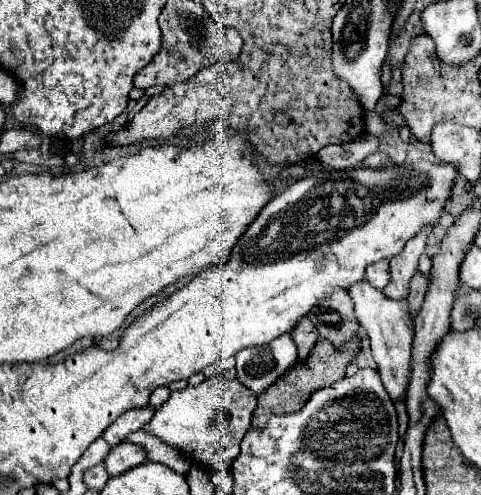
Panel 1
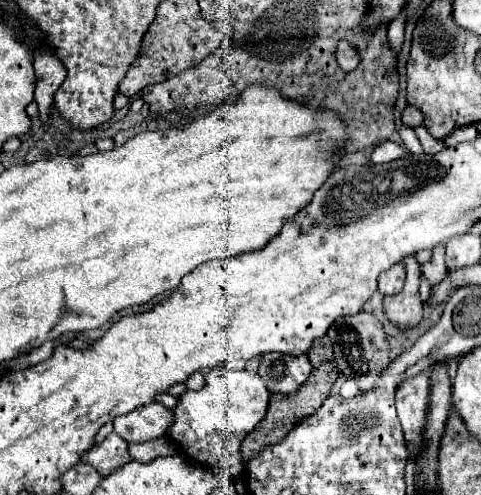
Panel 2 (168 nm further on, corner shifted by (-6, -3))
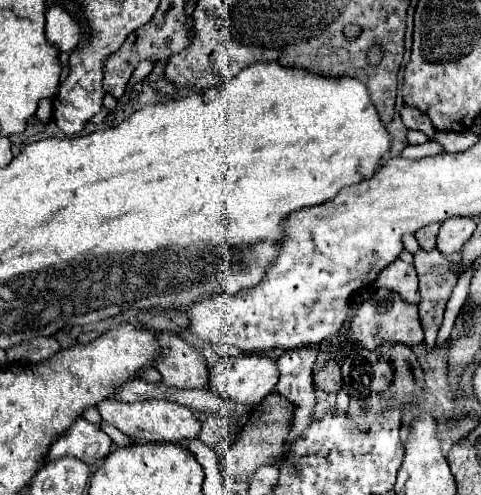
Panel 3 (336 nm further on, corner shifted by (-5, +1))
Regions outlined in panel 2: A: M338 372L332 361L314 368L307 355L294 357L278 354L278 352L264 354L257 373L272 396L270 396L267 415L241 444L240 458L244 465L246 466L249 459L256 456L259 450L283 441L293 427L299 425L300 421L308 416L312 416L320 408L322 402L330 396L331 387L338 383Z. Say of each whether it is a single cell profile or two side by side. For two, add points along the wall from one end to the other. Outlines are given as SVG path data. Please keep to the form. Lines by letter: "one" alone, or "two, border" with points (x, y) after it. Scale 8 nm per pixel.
A: two, border (314, 369), (293, 392), (285, 394), (279, 392), (272, 393)

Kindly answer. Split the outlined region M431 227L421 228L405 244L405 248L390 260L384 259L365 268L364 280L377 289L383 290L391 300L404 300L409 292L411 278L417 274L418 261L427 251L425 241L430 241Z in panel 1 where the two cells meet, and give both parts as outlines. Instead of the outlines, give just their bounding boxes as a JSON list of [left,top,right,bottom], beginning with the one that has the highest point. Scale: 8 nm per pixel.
[[383,227,431,300],[364,258,390,289]]

